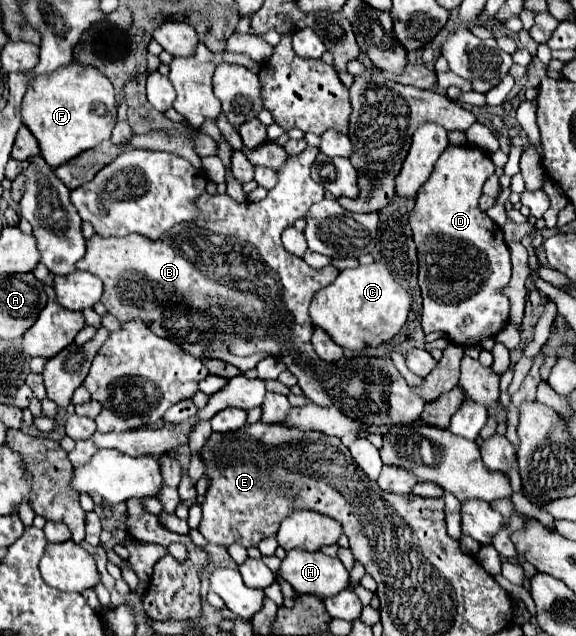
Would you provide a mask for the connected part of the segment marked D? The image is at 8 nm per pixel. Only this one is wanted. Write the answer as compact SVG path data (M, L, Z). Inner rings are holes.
M449 145L435 163L427 185L421 185L415 207L409 213L409 225L419 257L419 287L423 295L421 325L425 333L443 333L451 343L461 347L475 347L481 341L495 337L509 323L509 299L503 295L503 287L511 279L511 253L503 239L503 231L495 225L487 213L479 209L479 197L483 183L493 175L495 165L487 151L473 145ZM465 317L471 317L471 325L465 325Z

